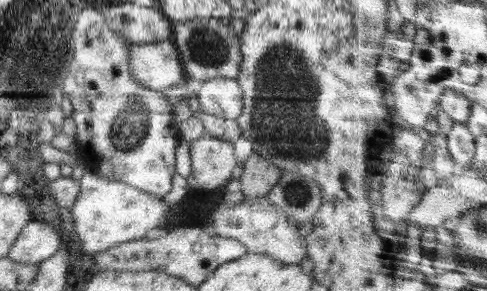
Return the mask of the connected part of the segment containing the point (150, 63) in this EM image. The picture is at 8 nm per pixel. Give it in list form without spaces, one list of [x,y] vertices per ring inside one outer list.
[[[171,39],[145,44],[130,44],[128,68],[142,87],[162,91],[188,83],[181,57]]]

